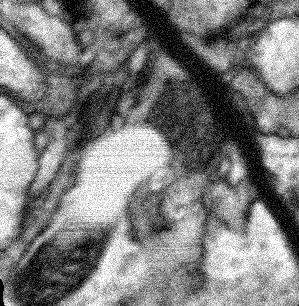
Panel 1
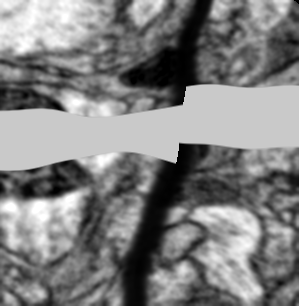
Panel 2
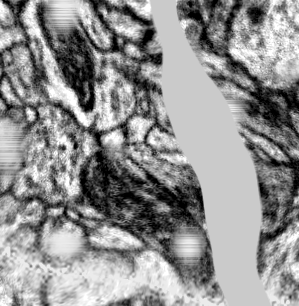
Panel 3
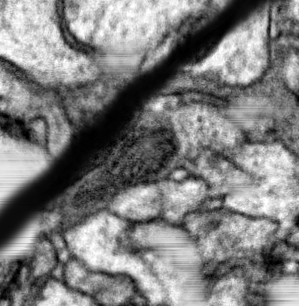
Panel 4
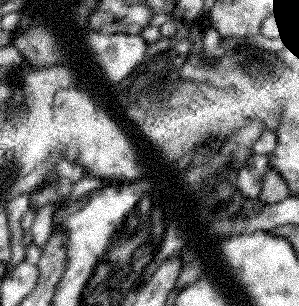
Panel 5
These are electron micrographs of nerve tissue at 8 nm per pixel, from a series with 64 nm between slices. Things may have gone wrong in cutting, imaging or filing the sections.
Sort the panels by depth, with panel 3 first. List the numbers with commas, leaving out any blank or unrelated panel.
3, 5, 2, 4, 1

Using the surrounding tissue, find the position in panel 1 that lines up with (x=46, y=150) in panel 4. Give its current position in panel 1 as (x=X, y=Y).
(x=104, y=27)

